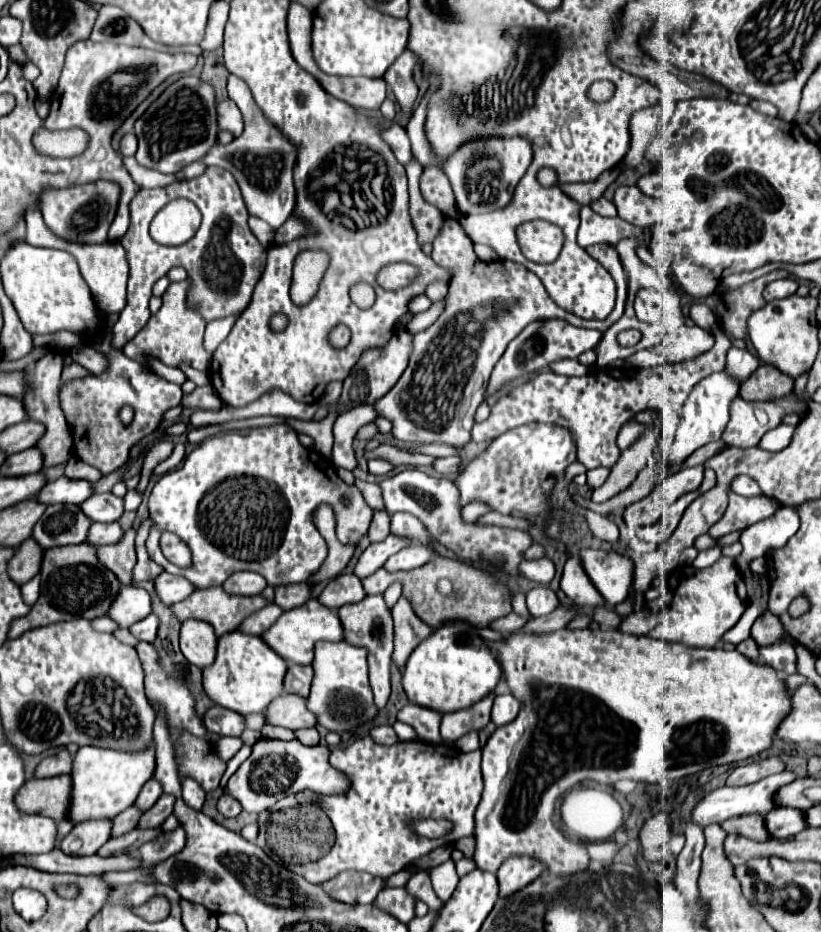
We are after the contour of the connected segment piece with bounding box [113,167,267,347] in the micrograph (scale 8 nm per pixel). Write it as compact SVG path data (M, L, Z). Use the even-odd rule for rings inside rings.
M207 167L205 173L195 179L175 181L161 189L141 189L131 201L131 225L121 239L121 245L127 251L129 285L127 307L121 311L119 321L113 327L113 345L123 347L145 327L151 317L151 287L175 265L185 267L189 277L193 279L189 301L199 307L207 321L233 315L233 311L241 313L251 301L253 287L263 273L267 255L257 239L253 239L253 233L247 227L247 215L249 213L235 177L221 167ZM179 197L191 199L199 207L199 211L203 213L201 227L197 235L181 247L159 247L159 243L149 237L149 223L161 207Z

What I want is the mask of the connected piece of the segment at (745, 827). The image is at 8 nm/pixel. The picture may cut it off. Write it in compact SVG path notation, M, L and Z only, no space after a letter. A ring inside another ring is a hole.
M745 815L745 817L737 817L737 819L729 819L729 821L725 821L725 831L745 835L747 839L753 839L753 841L771 839L771 835L765 827L765 819L761 815Z

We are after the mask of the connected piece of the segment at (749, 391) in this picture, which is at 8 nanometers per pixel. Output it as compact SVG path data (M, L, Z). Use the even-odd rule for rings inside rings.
M763 363L740 385L739 395L747 401L773 401L787 397L793 391L793 383L793 377L781 373L777 367L769 367Z

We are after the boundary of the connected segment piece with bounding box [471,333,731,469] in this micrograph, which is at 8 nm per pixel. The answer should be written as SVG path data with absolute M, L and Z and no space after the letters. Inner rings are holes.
M719 333L715 337L715 347L709 353L675 365L661 365L651 369L605 367L599 369L599 375L597 371L589 371L585 377L563 377L551 371L541 371L531 381L513 387L503 397L499 397L497 403L491 407L491 415L483 423L473 425L471 439L475 443L481 443L491 441L519 425L553 423L565 427L573 435L577 445L577 461L581 461L587 469L613 467L619 459L615 443L619 429L639 411L659 409L661 403L671 399L685 401L701 379L723 369L723 357L729 347L731 341L723 333Z

